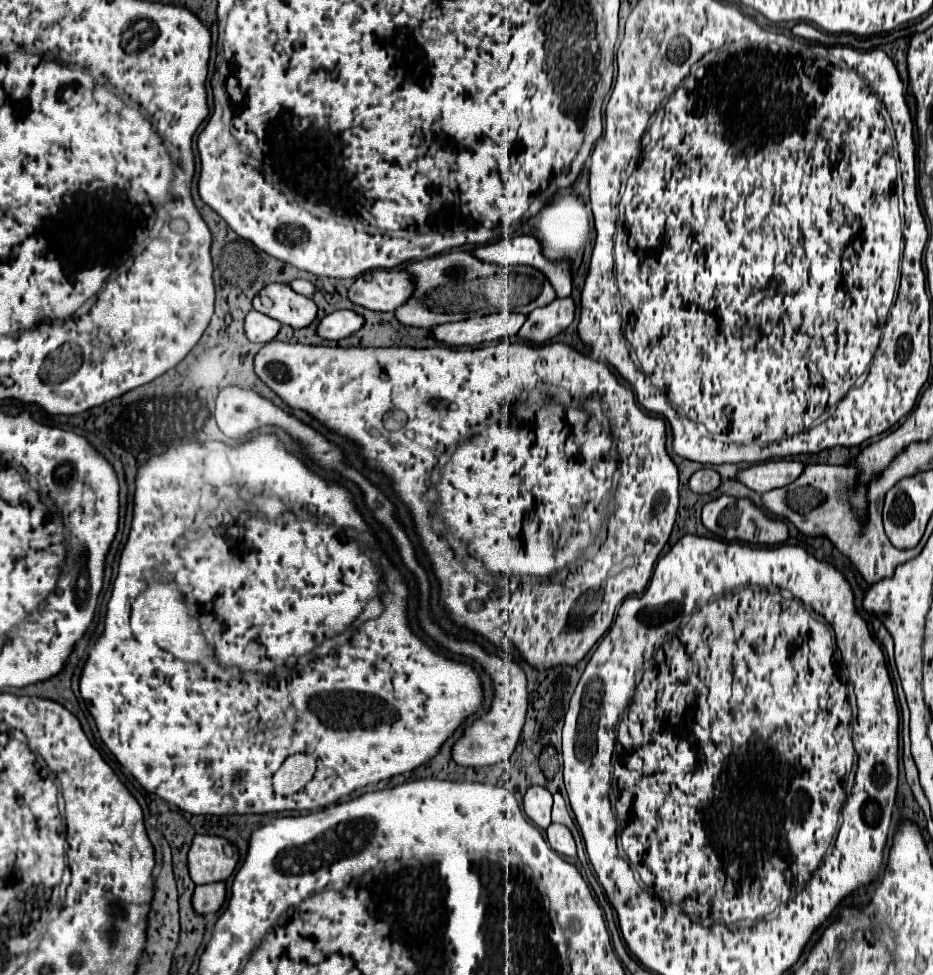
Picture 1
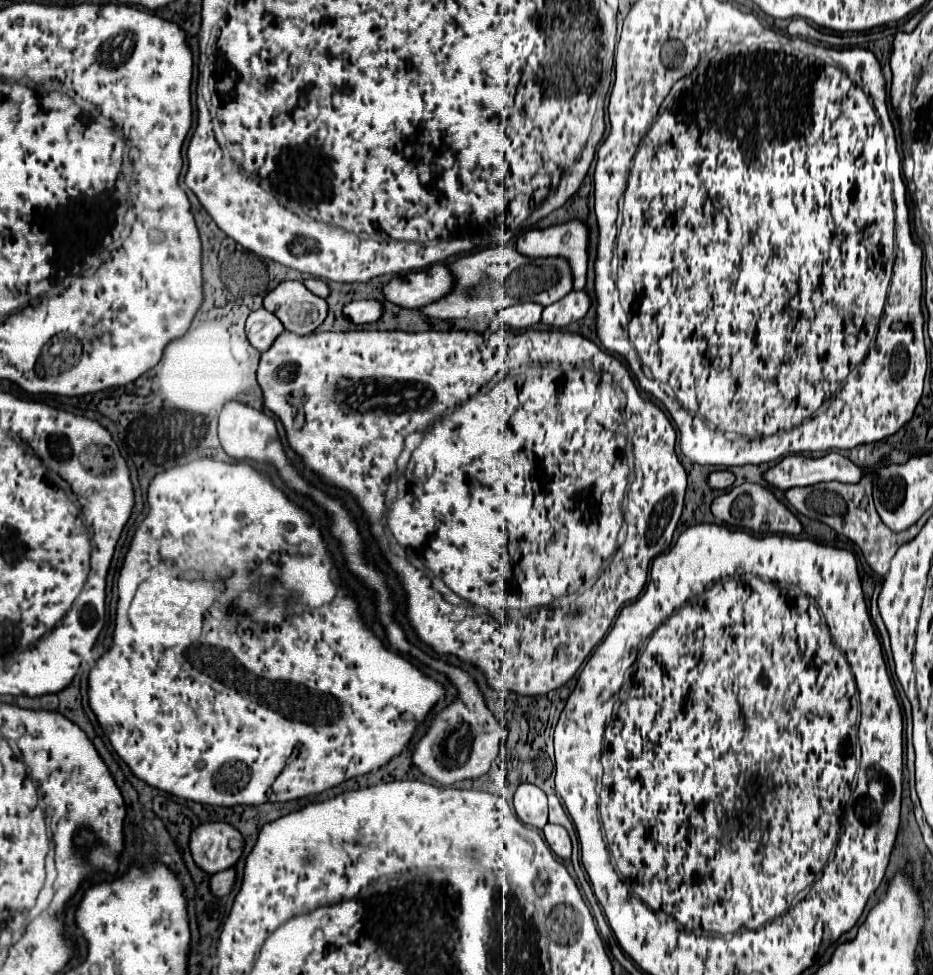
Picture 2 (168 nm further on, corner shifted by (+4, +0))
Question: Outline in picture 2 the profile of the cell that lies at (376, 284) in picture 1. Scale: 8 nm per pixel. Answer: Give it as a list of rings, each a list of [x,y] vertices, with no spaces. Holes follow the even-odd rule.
[[[433,264],[429,268],[407,272],[389,280],[381,286],[383,300],[393,302],[401,308],[421,308],[439,300],[451,288],[451,274],[443,264]]]

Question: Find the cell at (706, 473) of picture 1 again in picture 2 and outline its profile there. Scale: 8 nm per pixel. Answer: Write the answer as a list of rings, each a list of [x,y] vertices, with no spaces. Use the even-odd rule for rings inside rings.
[[[717,470],[717,472],[711,472],[707,476],[707,484],[709,488],[715,488],[715,490],[725,490],[733,484],[735,476],[729,472],[729,470]]]

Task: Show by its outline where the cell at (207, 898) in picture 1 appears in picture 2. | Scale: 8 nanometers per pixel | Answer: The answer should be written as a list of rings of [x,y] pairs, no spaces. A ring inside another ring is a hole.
[[[229,868],[229,870],[223,870],[223,872],[217,872],[211,876],[209,880],[209,888],[211,888],[211,894],[213,896],[227,896],[231,892],[235,884],[235,870]]]

